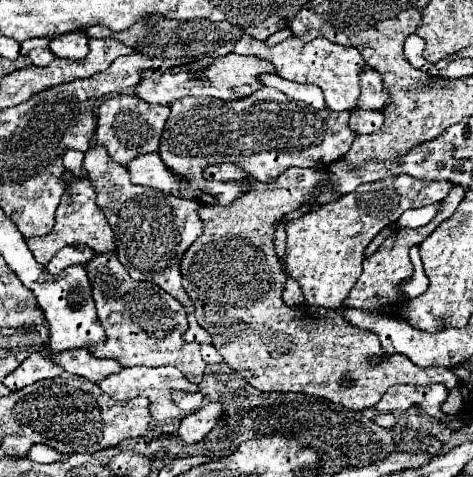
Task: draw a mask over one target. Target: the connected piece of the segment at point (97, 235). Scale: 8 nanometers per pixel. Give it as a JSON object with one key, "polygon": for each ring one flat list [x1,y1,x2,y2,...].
{"polygon":[[65,172,63,174,67,188,65,194,61,198,61,204,57,208,57,222,51,234,43,236,43,238,29,238,27,246,33,252,35,260,43,266,47,266,47,262,63,248,63,246,73,246,73,244,83,244,89,246,91,250,95,250,95,256,101,254,111,254,115,252,115,236,113,236,113,228,109,226,105,214,99,210,97,202,95,202,95,188,91,186,91,182,85,180,71,180,71,176]]}

